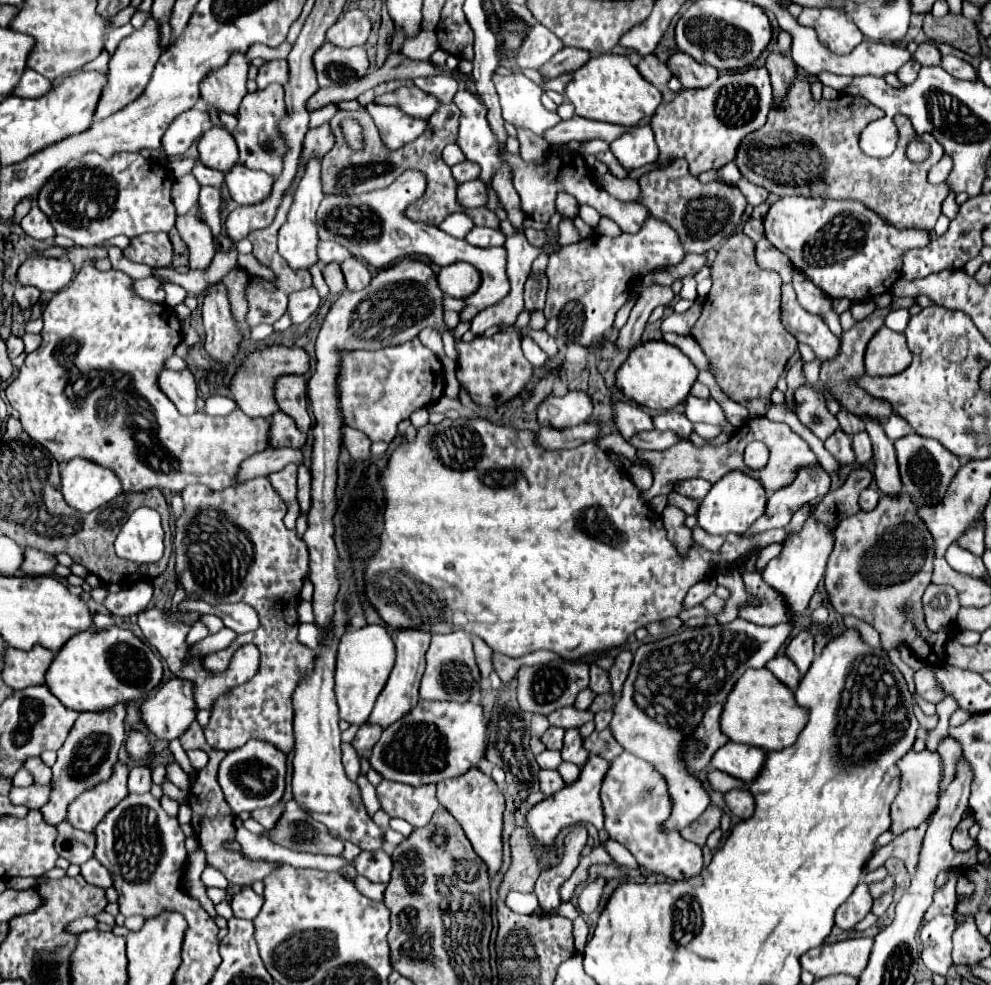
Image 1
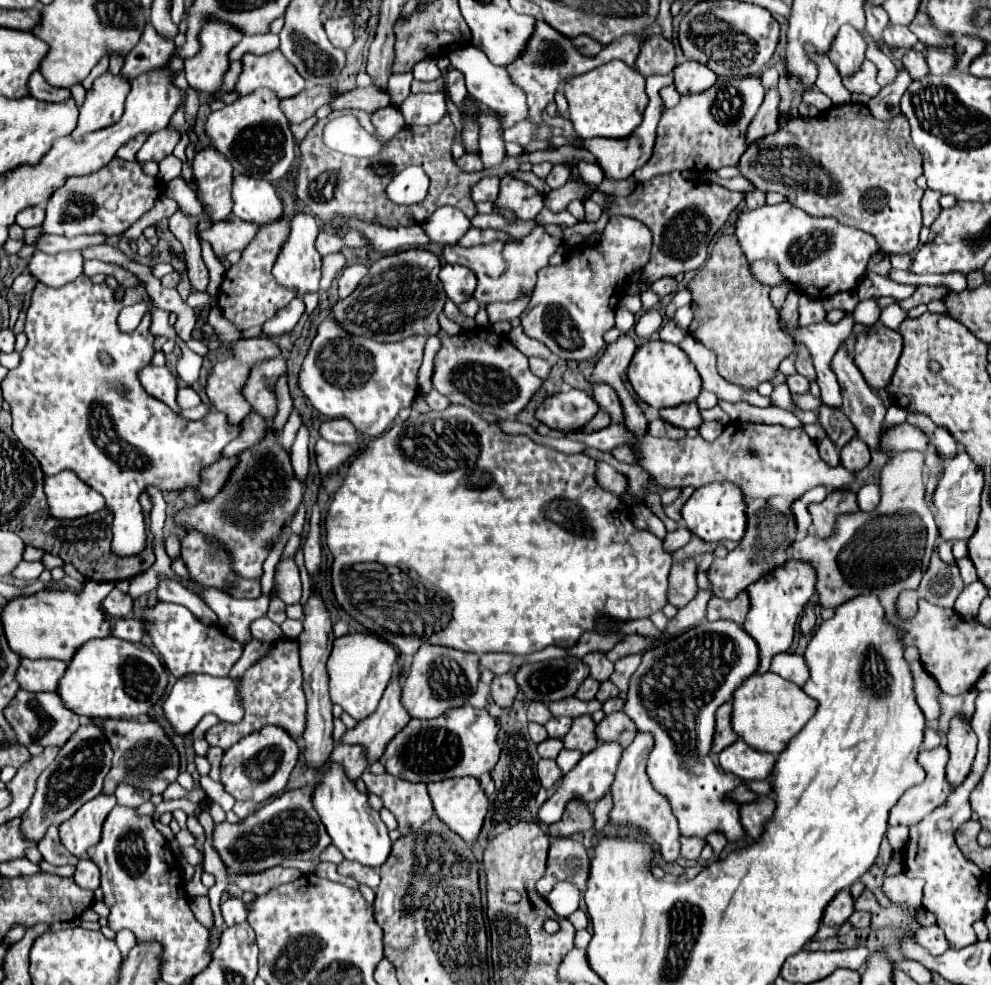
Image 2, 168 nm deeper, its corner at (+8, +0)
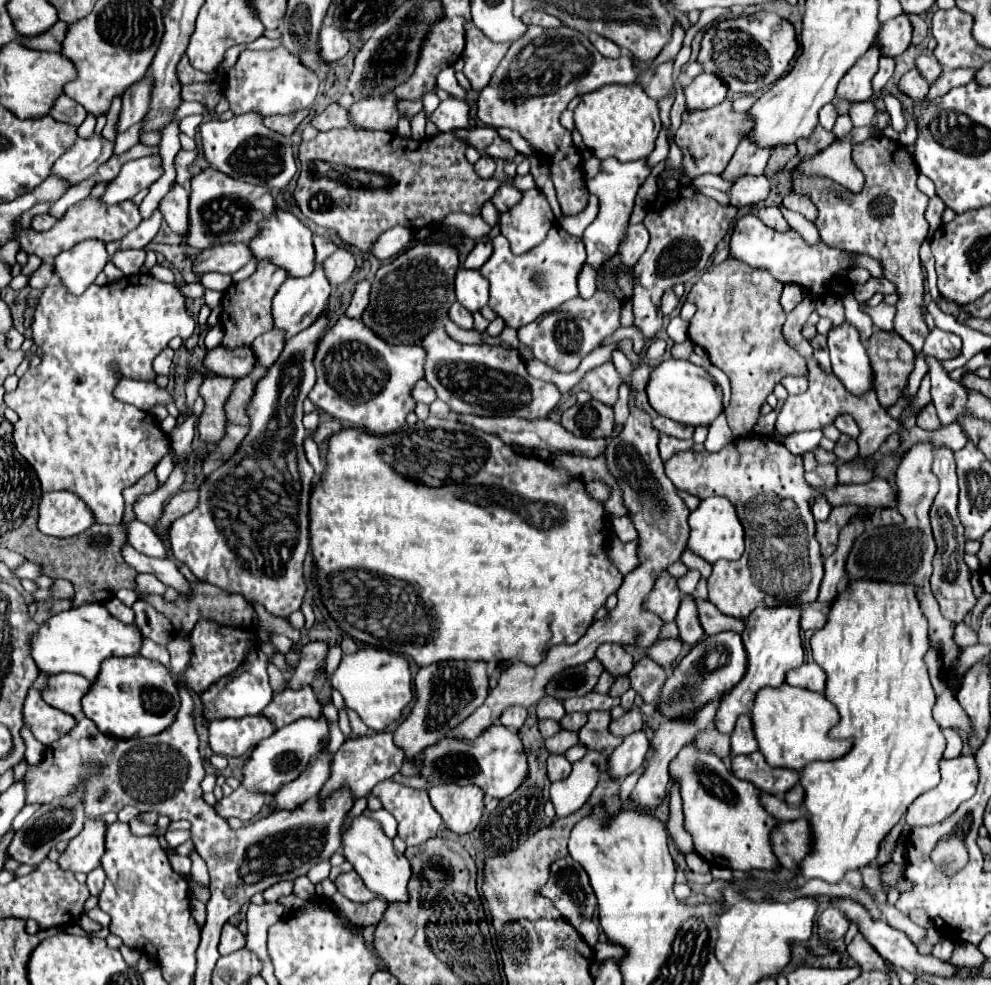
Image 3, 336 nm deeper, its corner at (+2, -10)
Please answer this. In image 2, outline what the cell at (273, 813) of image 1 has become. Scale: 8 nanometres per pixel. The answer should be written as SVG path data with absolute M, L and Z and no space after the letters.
M235 802L235 808L233 808L233 812L241 818L241 820L245 820L247 816L251 816L251 814L255 814L255 804L253 802Z

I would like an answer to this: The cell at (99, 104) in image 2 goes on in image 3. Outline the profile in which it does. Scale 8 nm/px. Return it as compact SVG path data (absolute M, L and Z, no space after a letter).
M93 134L87 140L77 138L75 146L55 162L51 174L75 186L93 176L97 168L111 158L111 154L113 154L113 142L107 142L103 136Z

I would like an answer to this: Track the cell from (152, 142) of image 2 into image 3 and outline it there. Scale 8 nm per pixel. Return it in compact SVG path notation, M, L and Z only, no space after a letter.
M145 156L137 160L129 160L121 166L119 174L107 182L101 202L105 206L115 206L125 200L131 200L139 190L149 188L163 174L159 156Z

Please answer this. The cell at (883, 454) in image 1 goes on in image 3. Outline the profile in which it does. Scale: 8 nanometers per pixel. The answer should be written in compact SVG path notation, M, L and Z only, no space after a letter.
M849 322L831 326L827 332L827 344L835 376L845 384L849 392L867 392L871 386L871 364L857 328Z

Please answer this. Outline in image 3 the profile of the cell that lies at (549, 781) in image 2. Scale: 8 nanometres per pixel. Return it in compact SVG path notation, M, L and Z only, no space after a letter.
M551 754L549 756L549 760L547 760L547 774L549 774L551 782L567 778L569 772L571 772L571 764L565 760L563 754Z

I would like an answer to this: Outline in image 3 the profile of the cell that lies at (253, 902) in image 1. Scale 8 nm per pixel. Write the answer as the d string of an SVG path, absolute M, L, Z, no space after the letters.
M225 924L223 932L221 932L221 942L219 942L219 954L227 956L229 952L237 952L239 948L245 946L245 934L233 926L233 924Z

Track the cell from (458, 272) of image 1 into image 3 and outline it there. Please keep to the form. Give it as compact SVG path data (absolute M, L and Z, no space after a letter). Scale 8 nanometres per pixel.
M461 268L455 278L455 294L461 306L477 312L489 300L489 282L481 276L479 270Z

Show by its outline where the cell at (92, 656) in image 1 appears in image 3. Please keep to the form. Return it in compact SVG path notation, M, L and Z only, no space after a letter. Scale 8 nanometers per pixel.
M143 656L107 658L101 664L99 678L83 698L83 714L91 718L103 734L129 740L163 732L175 722L179 704L175 682L169 674L169 668L163 664Z

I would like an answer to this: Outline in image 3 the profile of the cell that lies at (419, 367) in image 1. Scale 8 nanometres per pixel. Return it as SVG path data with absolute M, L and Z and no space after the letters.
M341 316L319 342L315 354L317 382L309 398L319 410L343 424L359 426L379 436L399 432L405 426L405 416L415 408L411 388L423 378L423 366L425 352L421 344L389 344L361 320Z

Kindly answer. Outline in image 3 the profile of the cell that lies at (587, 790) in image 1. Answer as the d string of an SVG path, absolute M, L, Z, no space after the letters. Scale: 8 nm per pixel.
M633 732L631 736L625 736L623 744L617 746L611 754L609 766L611 766L611 776L613 778L625 778L633 770L637 770L649 750L649 738L647 732Z

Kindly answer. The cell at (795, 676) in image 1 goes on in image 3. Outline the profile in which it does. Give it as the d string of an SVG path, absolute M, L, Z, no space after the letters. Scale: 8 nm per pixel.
M805 662L803 666L799 666L787 674L787 684L801 686L801 688L815 690L815 692L823 692L825 690L825 678L827 676L825 676L823 668L819 668L819 664Z

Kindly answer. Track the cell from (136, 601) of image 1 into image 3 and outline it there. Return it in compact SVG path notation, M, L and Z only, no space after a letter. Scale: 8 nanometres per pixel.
M111 598L105 606L107 606L109 614L115 616L117 620L121 620L121 622L125 622L125 624L131 624L131 622L133 622L133 610L131 610L129 606L125 606L121 600Z

